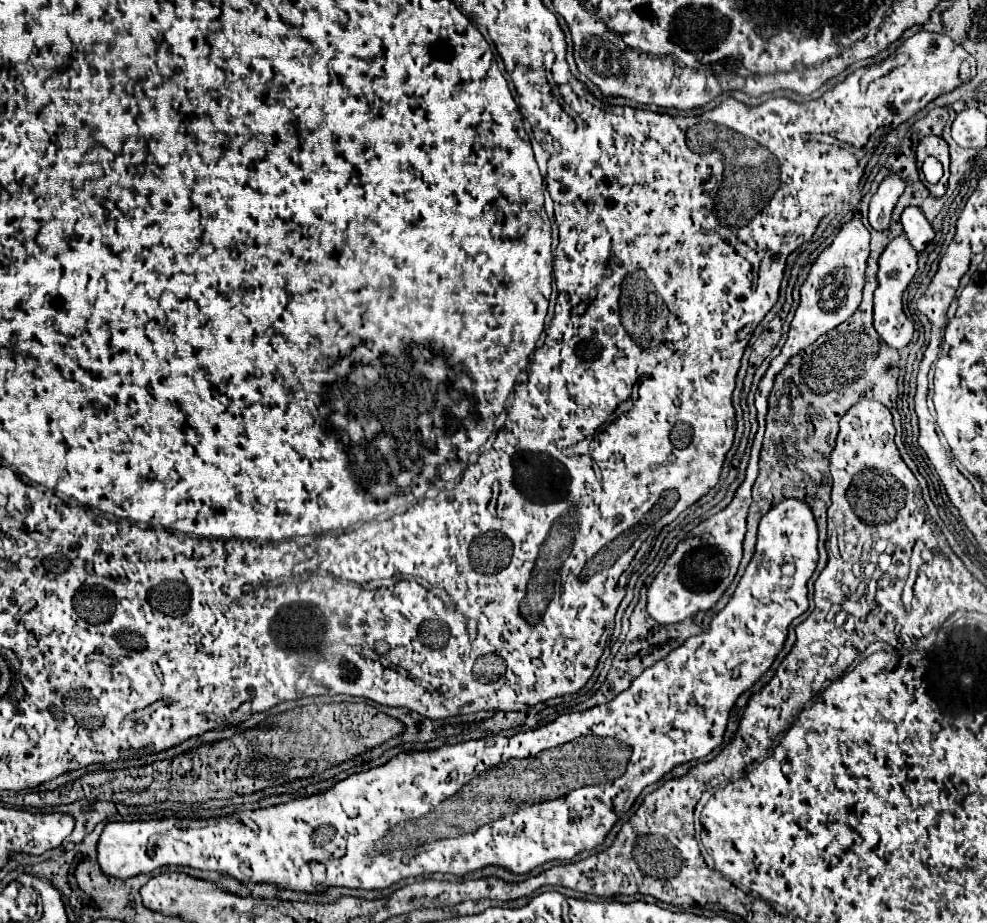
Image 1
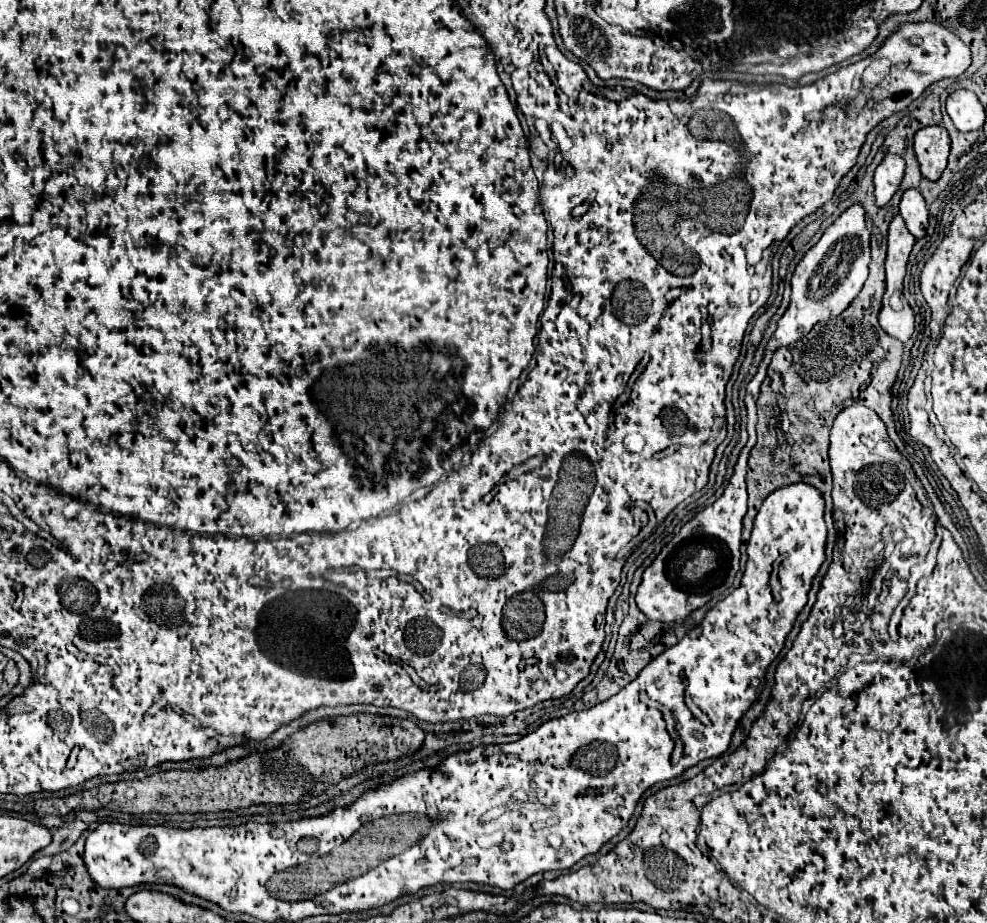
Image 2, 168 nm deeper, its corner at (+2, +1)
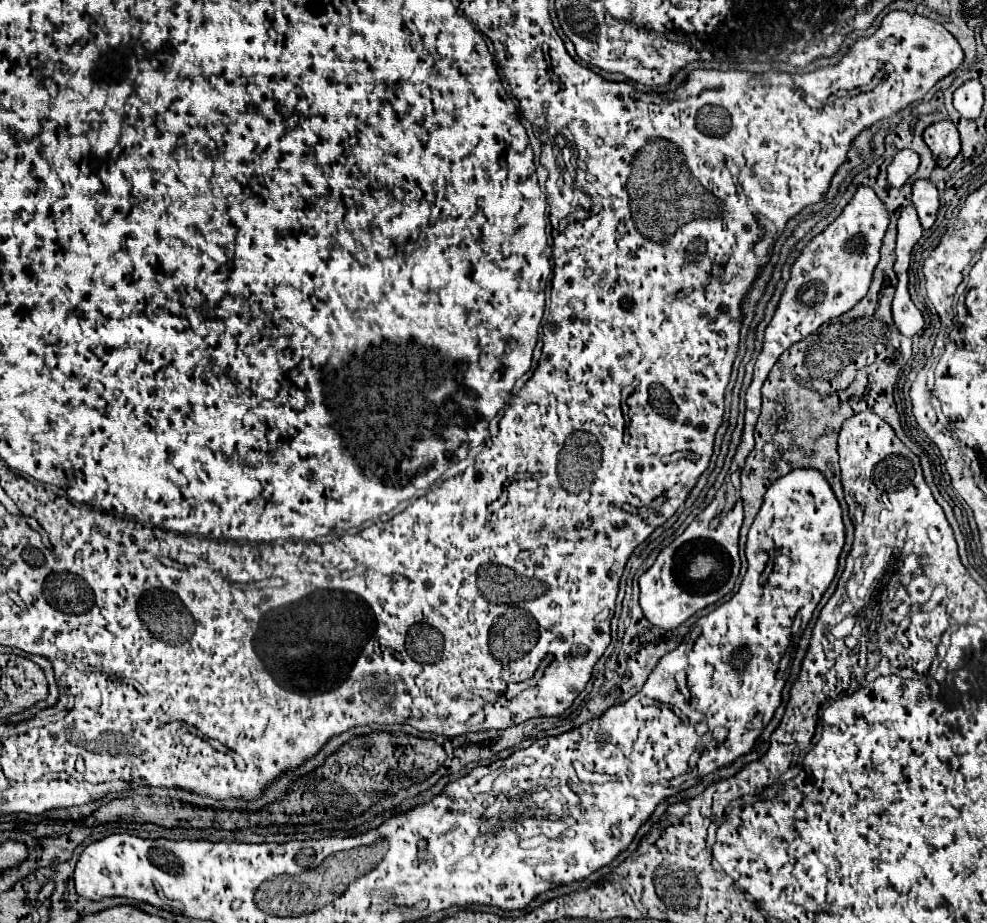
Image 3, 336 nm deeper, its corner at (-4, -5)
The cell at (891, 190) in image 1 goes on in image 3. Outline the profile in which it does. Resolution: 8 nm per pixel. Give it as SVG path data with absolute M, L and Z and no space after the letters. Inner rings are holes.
M911 149L899 151L893 157L891 165L887 167L887 183L895 189L903 187L905 181L917 171L917 167L919 167L919 155L915 151L911 151Z

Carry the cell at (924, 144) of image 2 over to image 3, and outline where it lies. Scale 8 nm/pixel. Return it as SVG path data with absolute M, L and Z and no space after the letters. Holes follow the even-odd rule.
M949 119L929 125L923 133L923 139L933 153L937 167L947 167L961 149L957 127Z

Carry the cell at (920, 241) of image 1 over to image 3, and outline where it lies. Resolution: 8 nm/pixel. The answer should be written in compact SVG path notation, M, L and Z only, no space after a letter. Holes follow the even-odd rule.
M923 179L915 181L913 191L911 191L911 203L917 209L921 227L929 229L935 223L937 209L939 209L939 191L935 189L935 185Z

